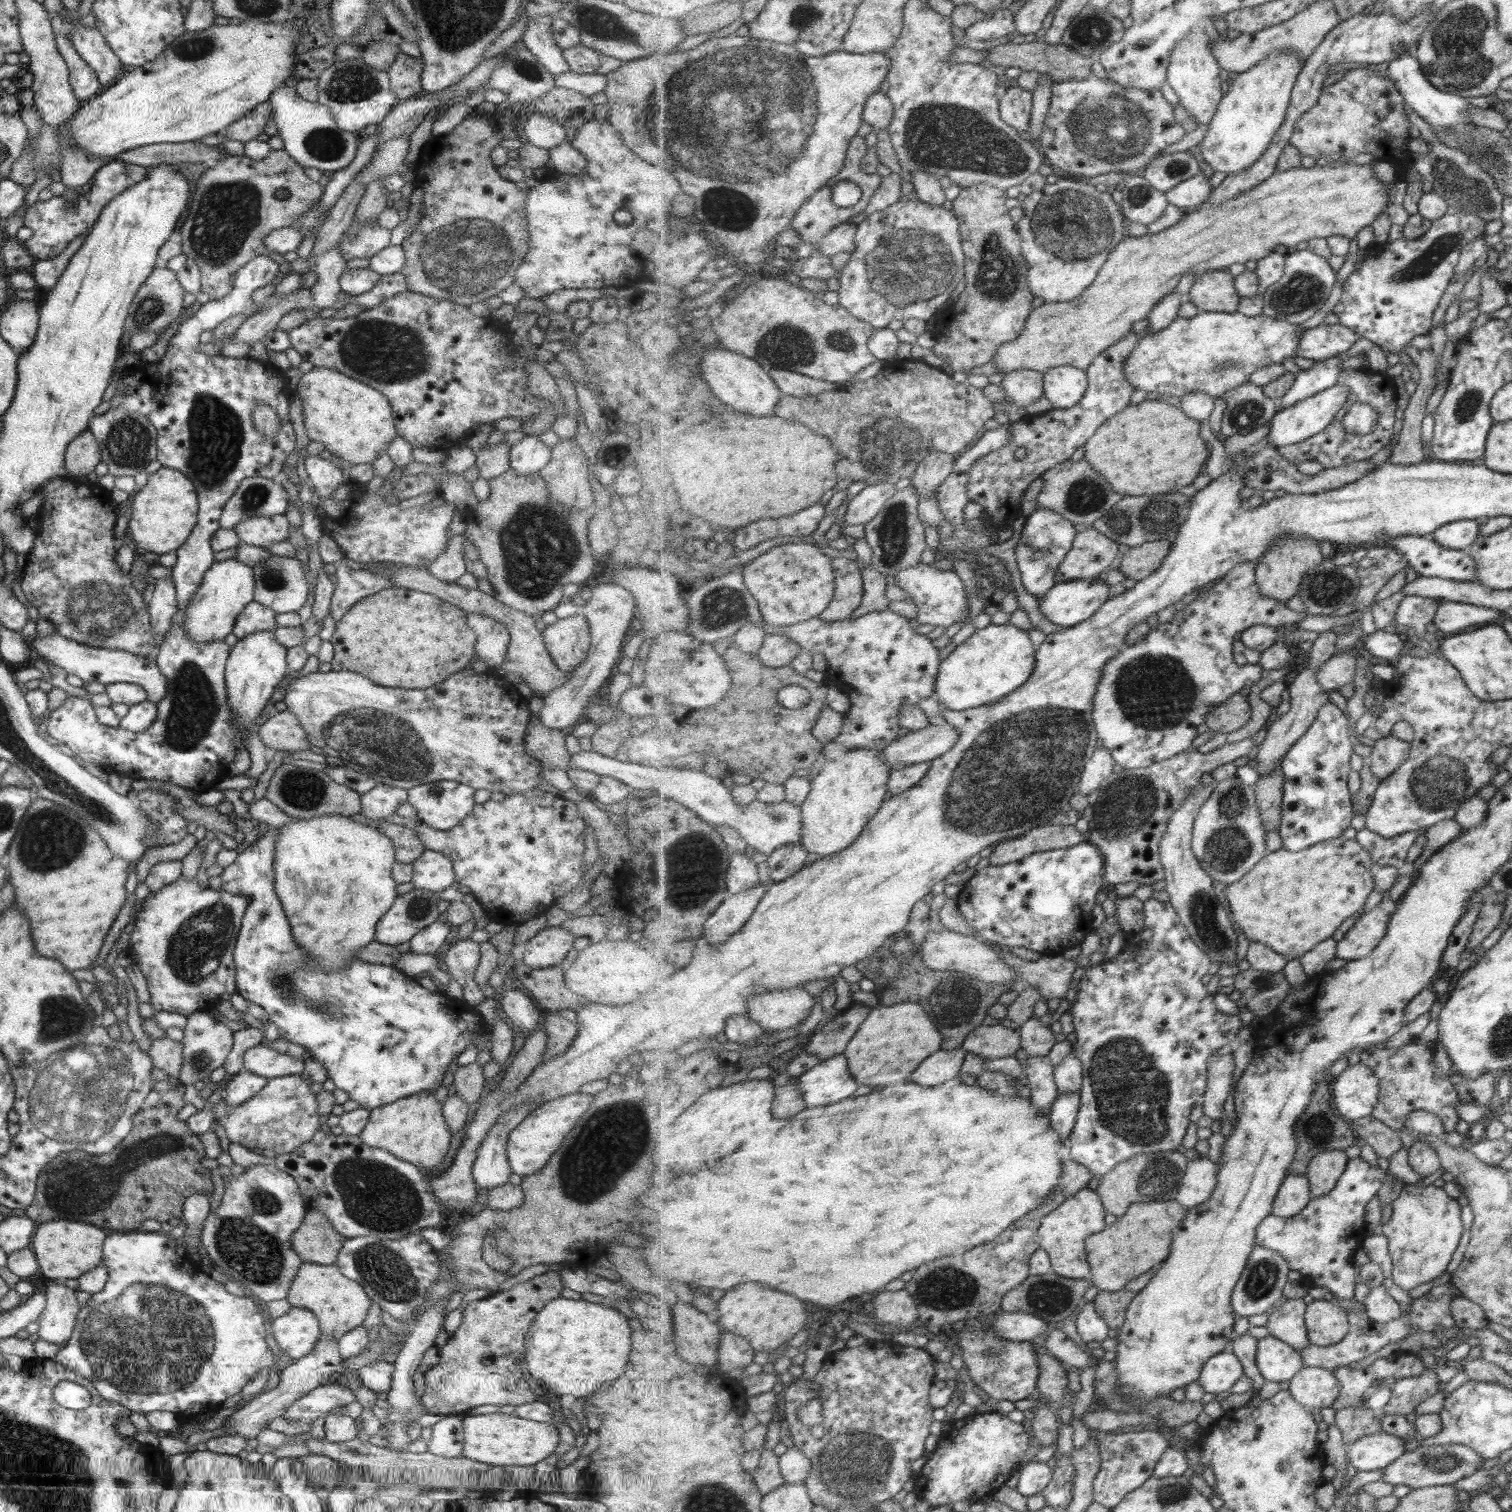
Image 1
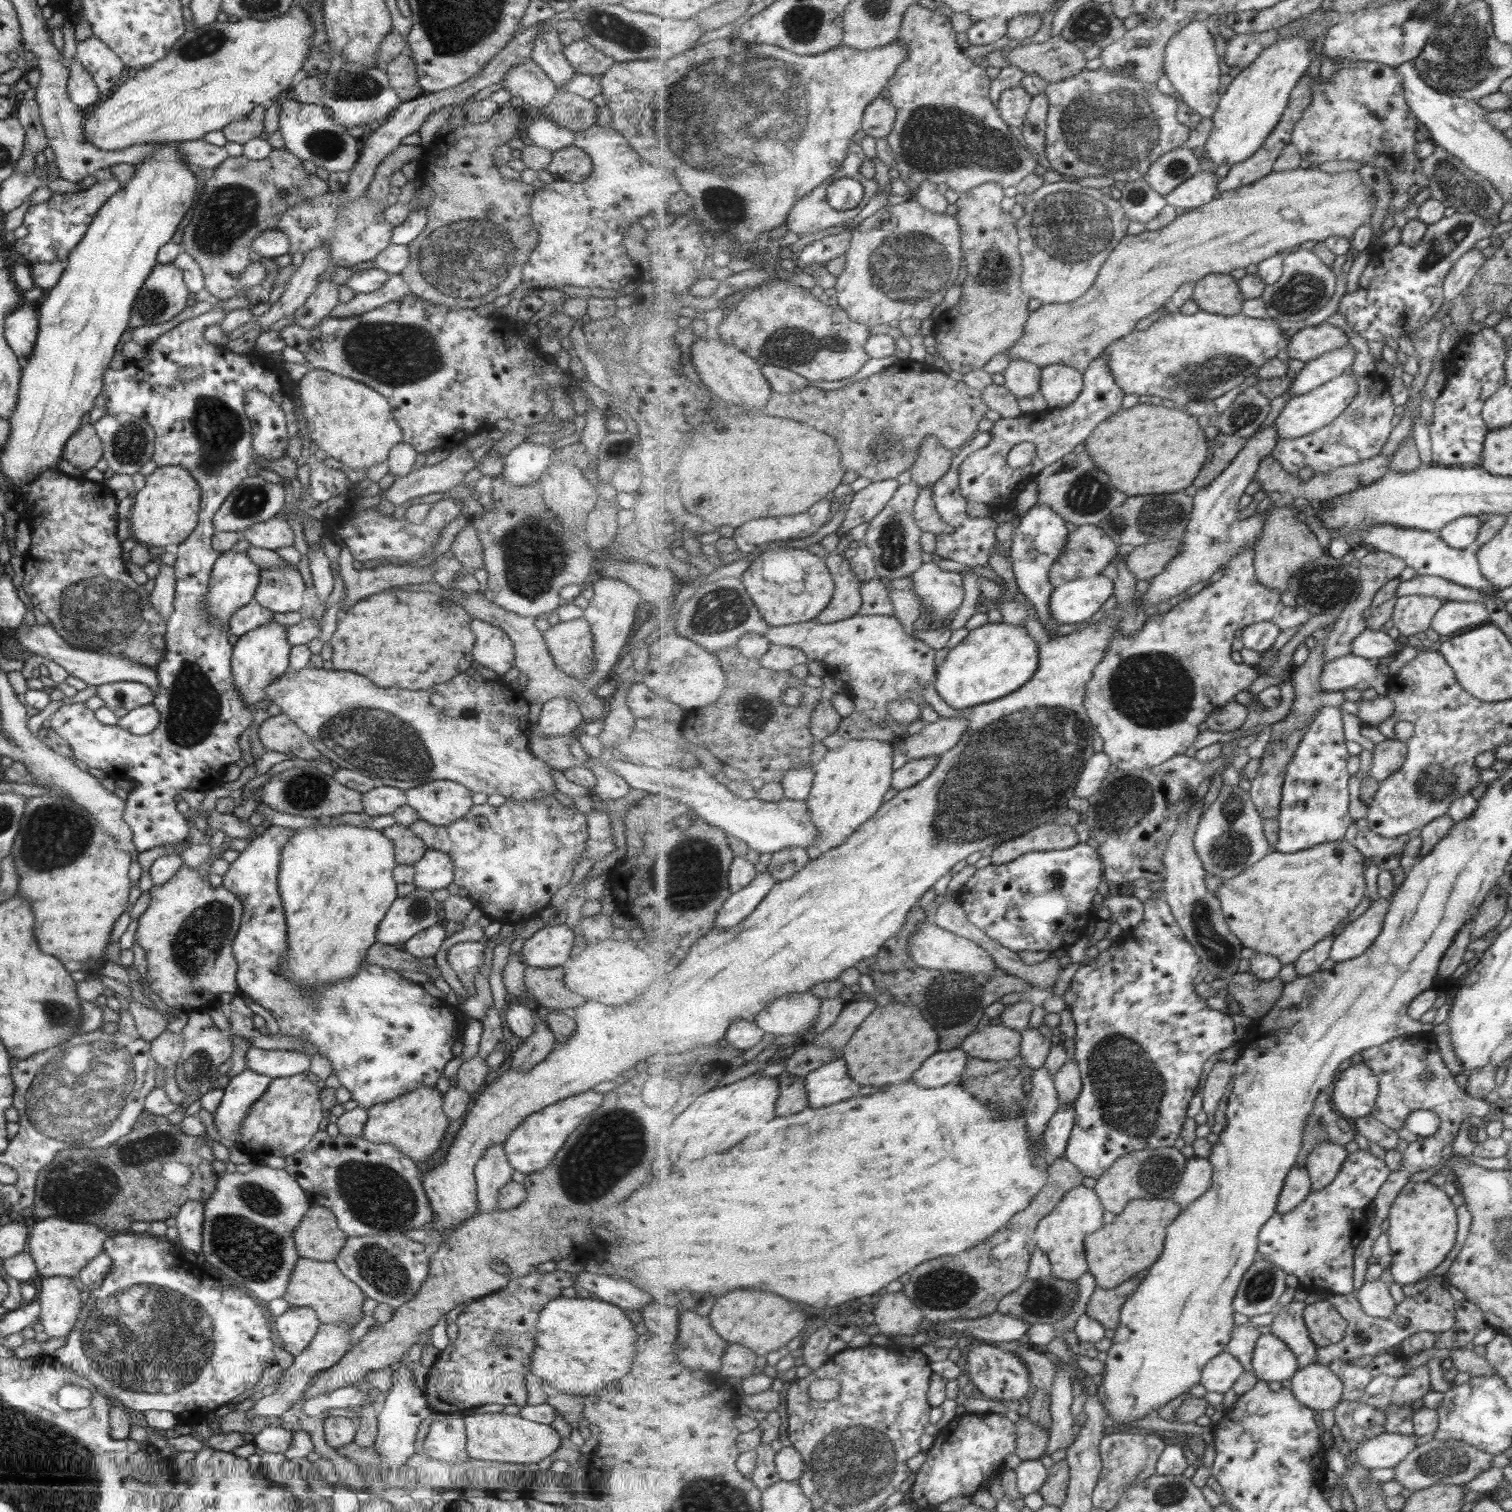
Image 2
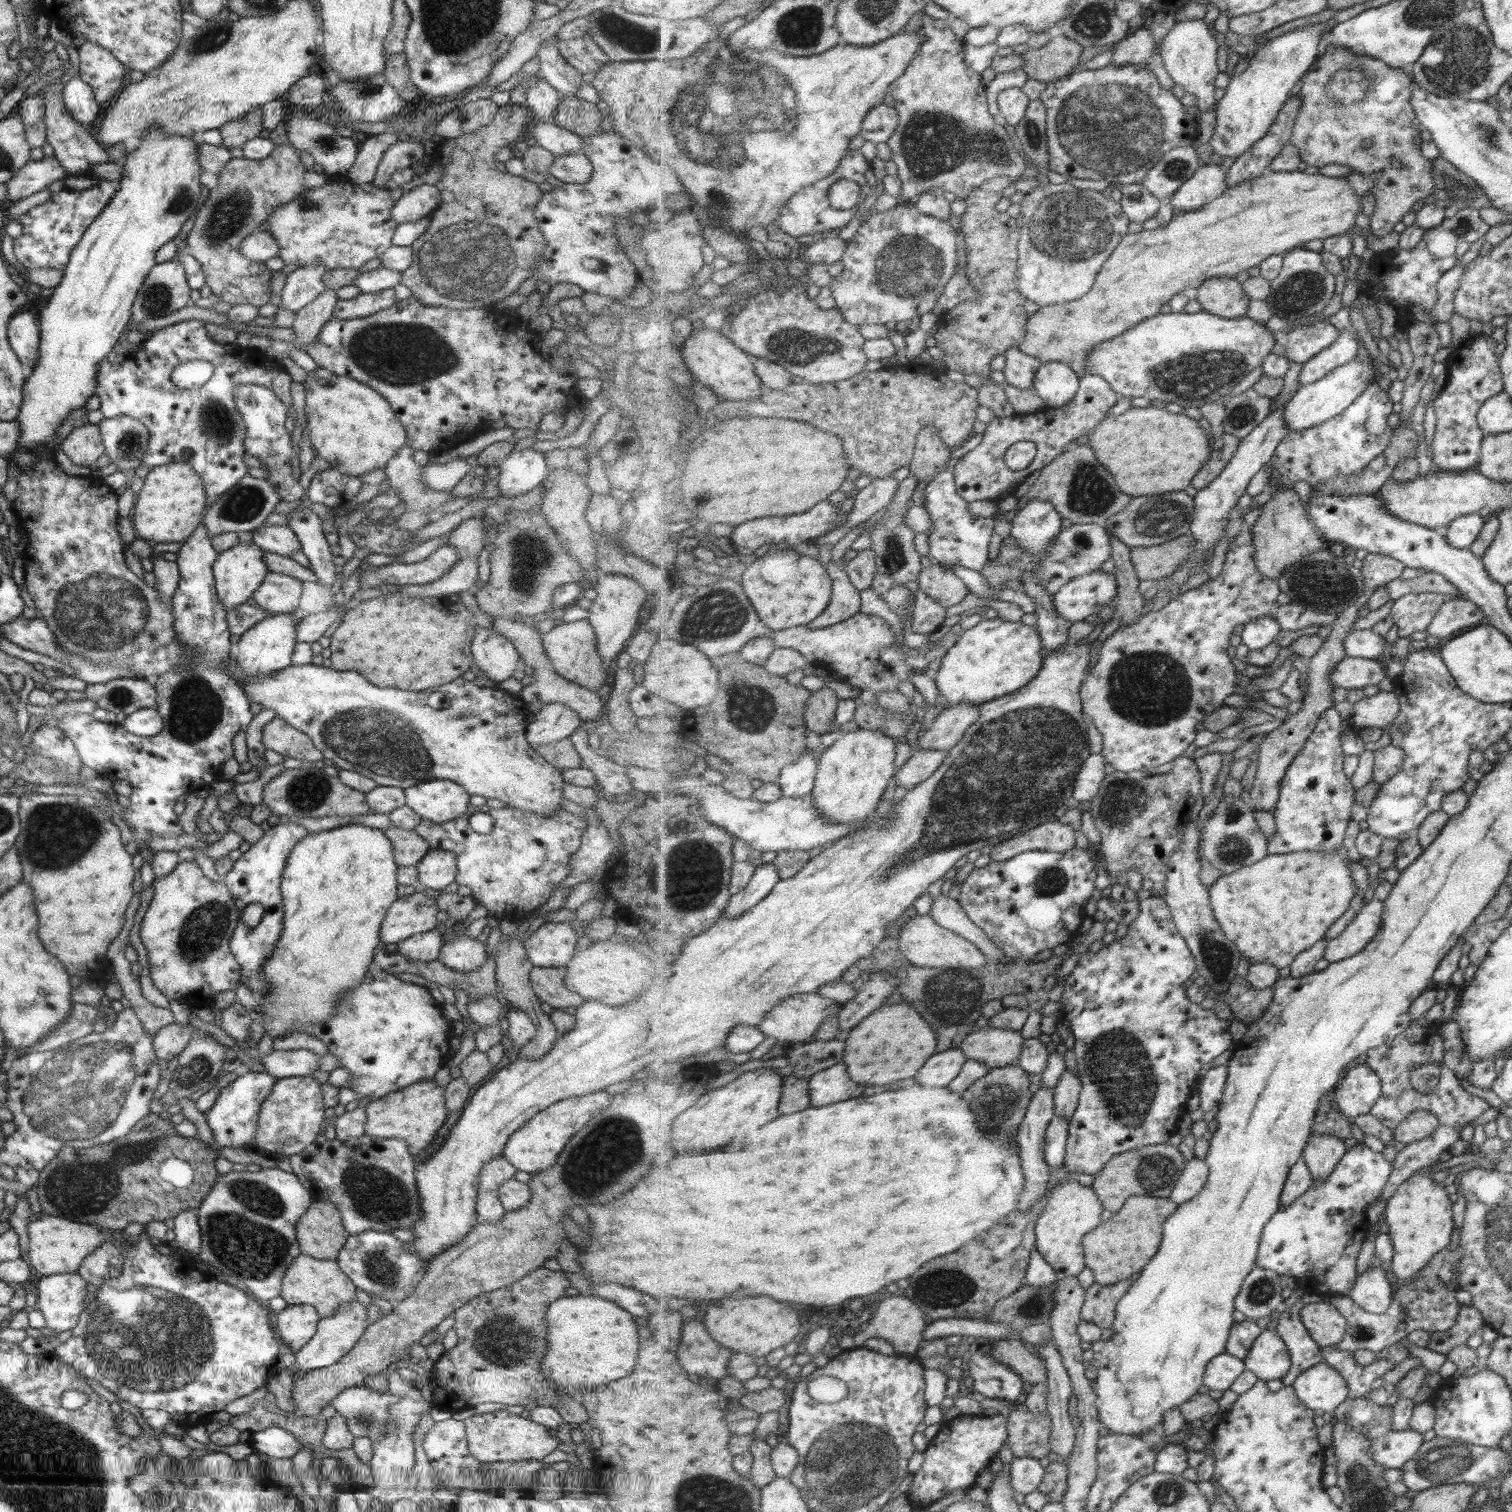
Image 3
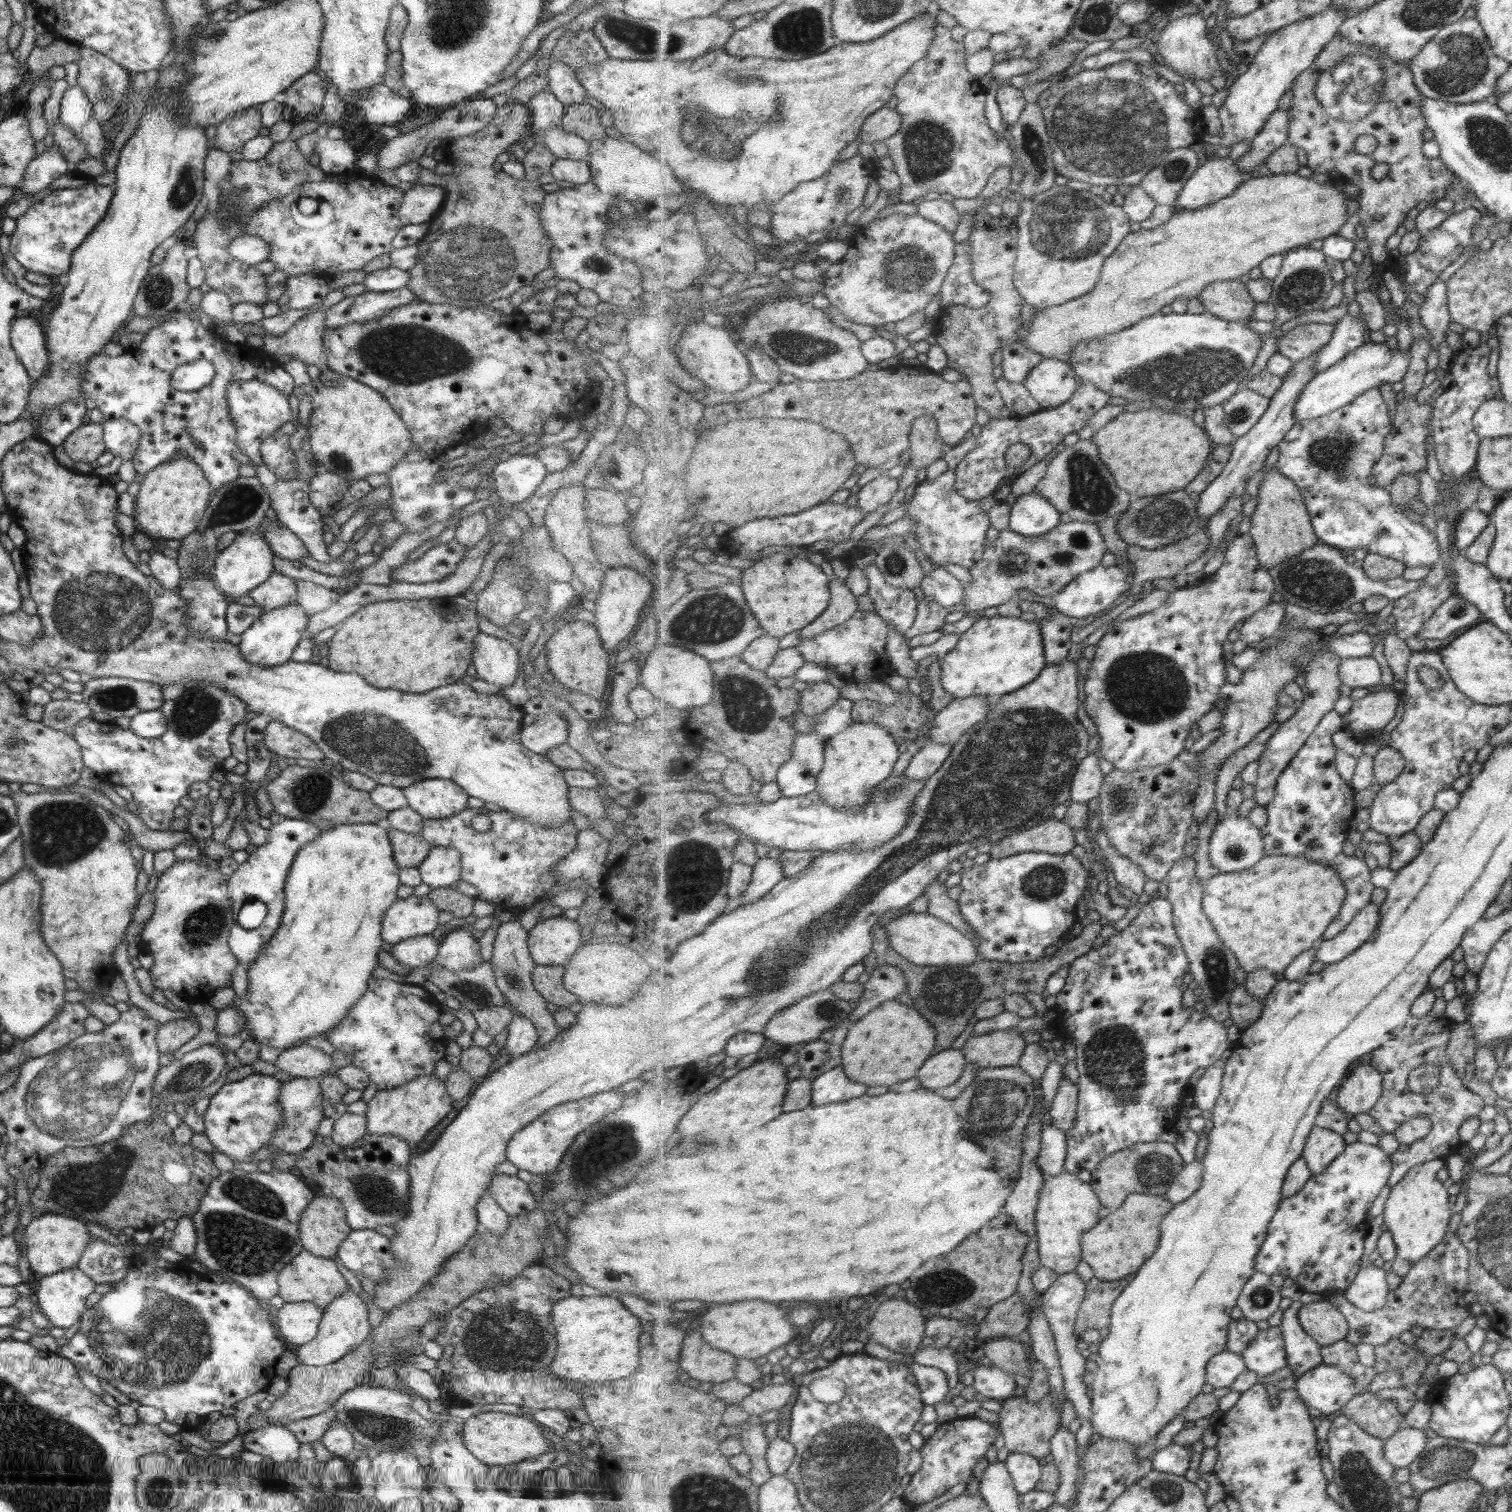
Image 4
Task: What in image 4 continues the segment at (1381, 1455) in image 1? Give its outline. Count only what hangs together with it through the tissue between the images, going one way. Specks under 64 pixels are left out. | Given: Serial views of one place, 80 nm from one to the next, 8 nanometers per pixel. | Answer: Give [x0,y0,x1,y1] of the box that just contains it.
[1384,1426,1428,1468]

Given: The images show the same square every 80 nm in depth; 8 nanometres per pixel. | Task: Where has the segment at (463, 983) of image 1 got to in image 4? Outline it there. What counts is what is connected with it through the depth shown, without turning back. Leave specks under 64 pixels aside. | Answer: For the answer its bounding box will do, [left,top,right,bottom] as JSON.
[427,929,483,971]

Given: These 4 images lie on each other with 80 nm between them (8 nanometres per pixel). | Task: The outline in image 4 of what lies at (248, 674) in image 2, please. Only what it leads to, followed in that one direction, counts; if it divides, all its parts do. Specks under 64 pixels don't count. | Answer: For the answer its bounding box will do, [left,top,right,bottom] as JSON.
[237,602,308,668]

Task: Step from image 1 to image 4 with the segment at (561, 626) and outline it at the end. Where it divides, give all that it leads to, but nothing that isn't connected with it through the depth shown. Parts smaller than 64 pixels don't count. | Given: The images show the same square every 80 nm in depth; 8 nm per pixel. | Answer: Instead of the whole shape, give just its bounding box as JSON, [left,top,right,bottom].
[544,619,612,702]

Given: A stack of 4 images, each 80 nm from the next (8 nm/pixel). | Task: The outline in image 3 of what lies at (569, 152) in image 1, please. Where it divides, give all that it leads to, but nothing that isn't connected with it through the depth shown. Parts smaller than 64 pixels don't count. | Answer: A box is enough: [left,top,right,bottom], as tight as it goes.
[551,150,591,184]

